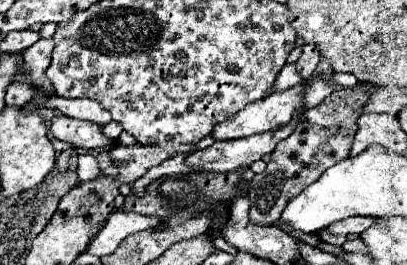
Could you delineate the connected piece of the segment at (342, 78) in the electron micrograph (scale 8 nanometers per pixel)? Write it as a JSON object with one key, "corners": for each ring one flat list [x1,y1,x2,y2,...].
{"corners":[[332,73,330,79,336,85,340,85,340,87,354,87,354,85,358,85,358,79,354,75,348,75,348,73]]}

